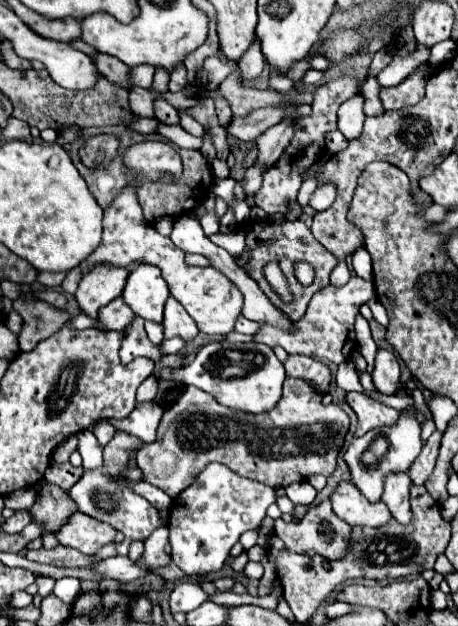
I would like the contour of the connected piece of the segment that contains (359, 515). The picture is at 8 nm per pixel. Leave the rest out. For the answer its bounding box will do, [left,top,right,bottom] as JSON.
[330,482,392,528]

